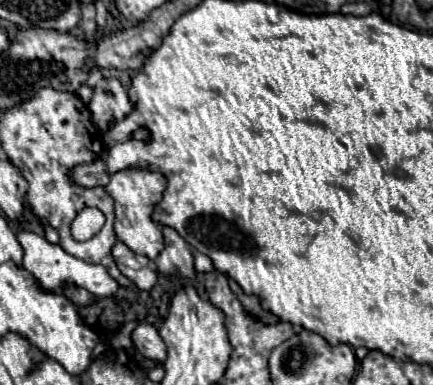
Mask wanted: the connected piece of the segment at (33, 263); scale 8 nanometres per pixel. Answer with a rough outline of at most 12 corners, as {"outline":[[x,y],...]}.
{"outline":[[19,230],[25,270],[45,290],[83,286],[113,296],[105,266],[65,252],[45,236]]}

